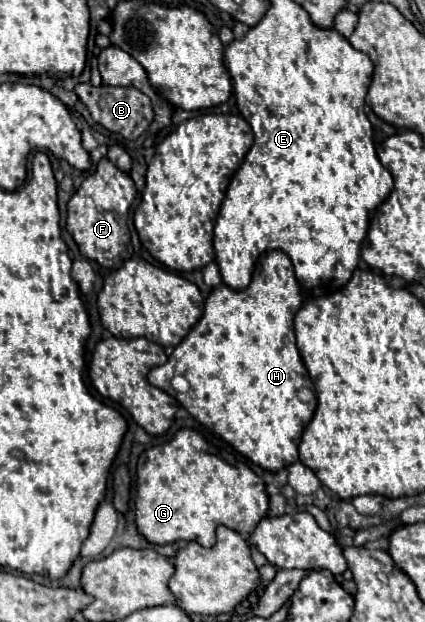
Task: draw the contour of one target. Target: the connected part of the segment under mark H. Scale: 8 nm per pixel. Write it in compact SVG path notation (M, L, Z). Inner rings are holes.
M280 250L266 252L260 256L252 282L246 290L236 292L226 284L220 284L210 292L198 324L174 348L168 362L152 368L148 374L148 382L174 396L196 422L268 472L278 472L284 466L298 462L300 436L316 410L314 384L304 368L294 338L294 314L298 312L300 304L302 290L292 272L292 262ZM174 376L184 376L188 380L190 390L186 394L180 394L172 388L170 382Z

